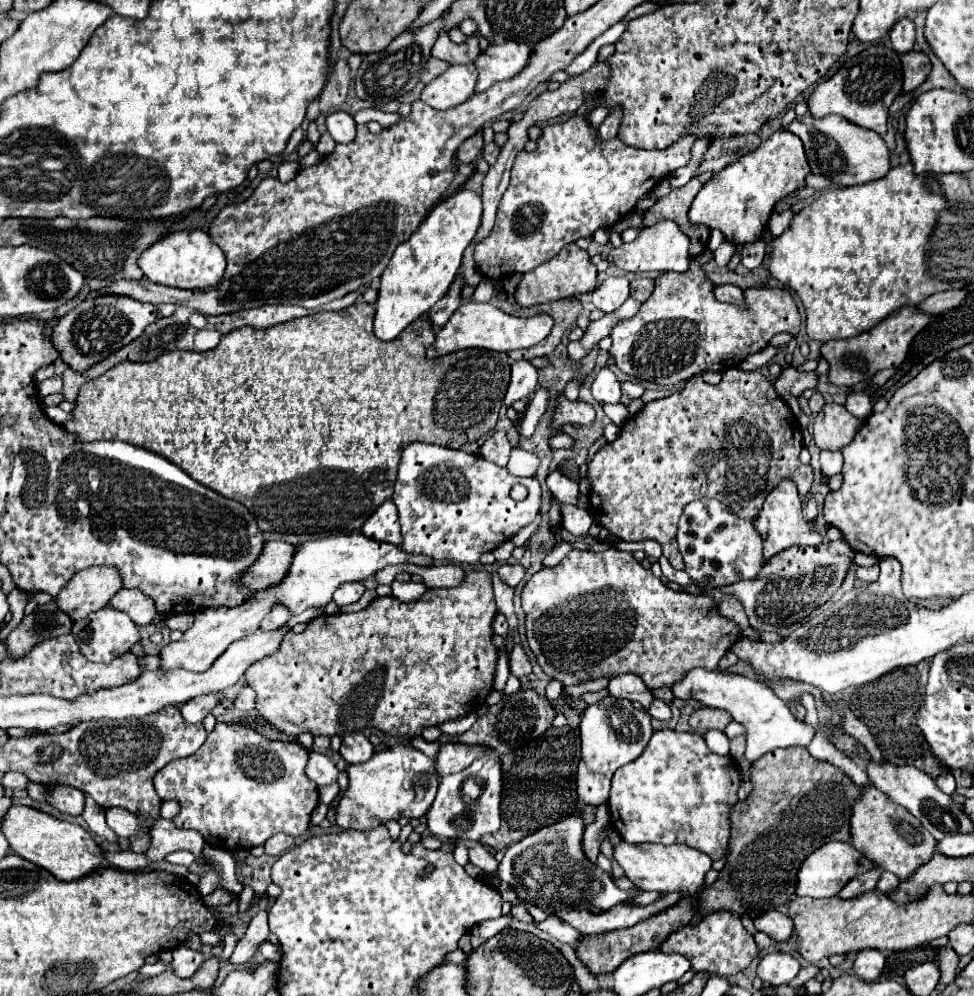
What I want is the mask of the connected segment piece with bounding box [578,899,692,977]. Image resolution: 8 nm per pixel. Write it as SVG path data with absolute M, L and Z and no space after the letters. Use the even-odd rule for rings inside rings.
M684 899L684 901L678 901L676 905L660 911L660 913L652 915L650 919L632 925L632 927L618 929L618 931L610 931L610 933L582 937L582 941L578 945L578 959L596 977L598 975L604 975L604 973L612 973L628 957L632 957L636 953L642 953L642 951L654 951L654 949L658 949L658 945L664 941L664 937L668 937L676 927L686 925L690 921L692 921L692 905L690 905L688 899Z

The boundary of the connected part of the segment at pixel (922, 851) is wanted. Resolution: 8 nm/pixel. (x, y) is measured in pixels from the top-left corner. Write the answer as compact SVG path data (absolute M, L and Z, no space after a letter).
M874 785L862 789L862 797L856 801L852 811L850 827L852 845L870 861L874 861L876 867L892 871L900 881L908 881L920 865L928 863L938 843L928 829L916 821L916 817L912 817L906 809L900 809L900 805L888 801L888 797Z

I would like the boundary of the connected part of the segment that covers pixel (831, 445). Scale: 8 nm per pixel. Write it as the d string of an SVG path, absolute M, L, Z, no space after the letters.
M826 403L814 421L814 443L820 449L840 451L846 447L858 433L862 421L846 411L844 405Z

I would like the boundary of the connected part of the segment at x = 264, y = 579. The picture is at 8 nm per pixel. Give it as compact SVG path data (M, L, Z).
M268 541L260 559L248 569L248 573L244 573L244 585L256 591L268 589L268 585L278 585L284 573L288 573L294 551L296 547L284 541Z

